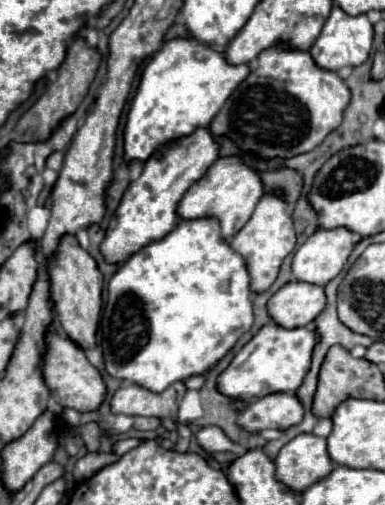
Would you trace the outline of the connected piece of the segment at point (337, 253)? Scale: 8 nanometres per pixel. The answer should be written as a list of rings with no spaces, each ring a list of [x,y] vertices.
[[[334,228],[334,230],[316,230],[294,254],[292,258],[292,276],[294,280],[302,280],[302,282],[310,282],[310,284],[318,284],[324,286],[328,284],[332,278],[336,278],[342,268],[346,266],[354,246],[358,244],[360,236],[346,230],[346,228]]]

